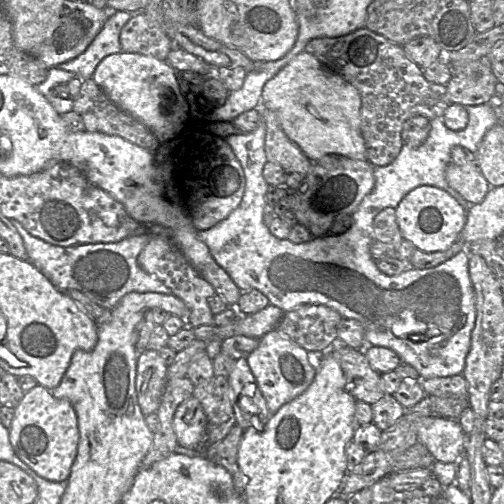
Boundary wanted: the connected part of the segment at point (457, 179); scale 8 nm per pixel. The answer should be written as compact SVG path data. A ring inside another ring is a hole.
M450 162L446 169L446 180L464 199L473 204L482 202L491 189L477 164L458 166Z

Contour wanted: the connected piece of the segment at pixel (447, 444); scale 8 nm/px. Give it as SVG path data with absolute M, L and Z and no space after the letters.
M422 417L417 421L417 435L435 462L457 462L464 454L466 434L457 420Z

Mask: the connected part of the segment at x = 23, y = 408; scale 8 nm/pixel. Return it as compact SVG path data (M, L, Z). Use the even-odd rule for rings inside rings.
M37 385L14 408L9 439L20 460L40 477L52 482L67 481L80 441L77 414L69 401L55 398L49 389Z

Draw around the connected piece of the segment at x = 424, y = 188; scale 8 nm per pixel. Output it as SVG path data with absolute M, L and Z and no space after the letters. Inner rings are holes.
M422 185L411 190L395 208L399 229L405 240L424 252L448 250L466 224L467 211L448 192L435 186Z

